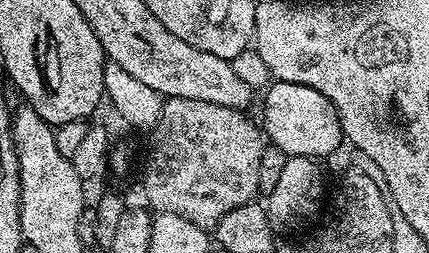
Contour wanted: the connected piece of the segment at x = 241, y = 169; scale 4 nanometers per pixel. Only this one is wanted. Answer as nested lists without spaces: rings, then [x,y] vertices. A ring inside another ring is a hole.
[[[185,98],[167,99],[161,105],[160,115],[158,116],[156,125],[150,131],[152,143],[148,146],[148,159],[144,162],[144,198],[149,202],[147,205],[156,214],[182,216],[182,220],[190,220],[190,224],[198,224],[203,230],[211,231],[222,220],[222,216],[233,211],[234,208],[238,208],[240,205],[251,203],[260,194],[260,189],[258,188],[258,164],[262,161],[262,152],[266,145],[266,138],[262,133],[261,127],[257,123],[255,126],[247,118],[248,116],[245,111],[235,110],[234,108],[222,108],[222,104],[210,104],[206,100],[186,100]]]

